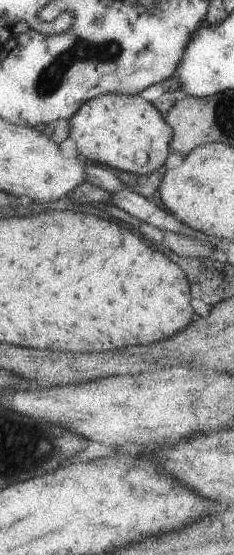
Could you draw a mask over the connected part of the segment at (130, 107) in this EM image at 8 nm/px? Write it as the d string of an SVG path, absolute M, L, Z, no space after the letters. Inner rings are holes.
M108 93L98 95L80 105L69 118L68 137L79 152L79 159L146 175L164 165L168 145L173 137L157 108L140 95Z

